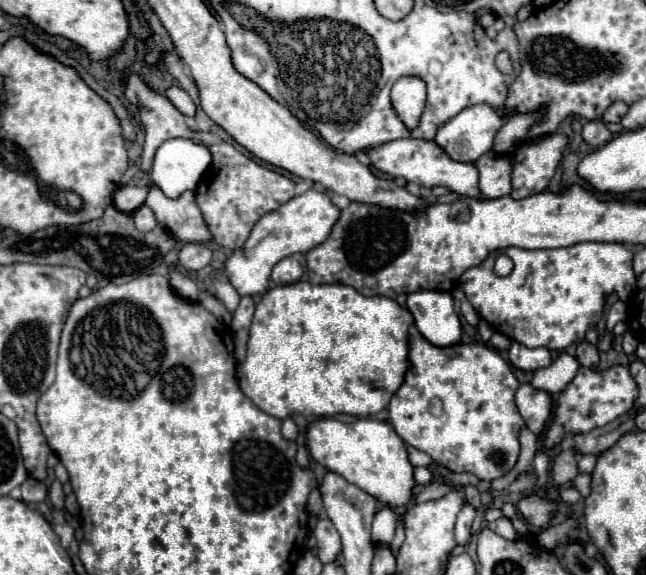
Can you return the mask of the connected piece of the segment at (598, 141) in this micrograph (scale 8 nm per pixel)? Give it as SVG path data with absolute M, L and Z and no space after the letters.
M587 122L581 130L581 136L589 146L603 146L613 138L613 134L603 126L603 122Z

